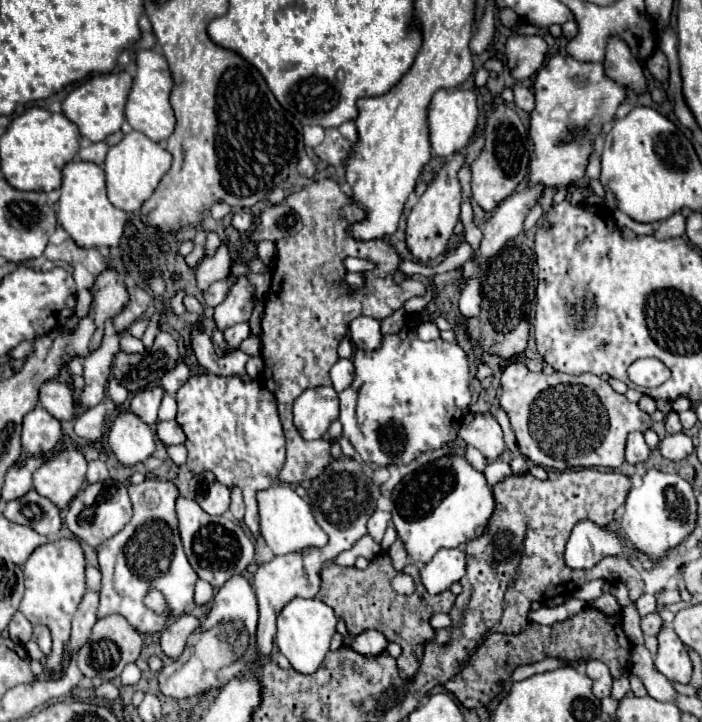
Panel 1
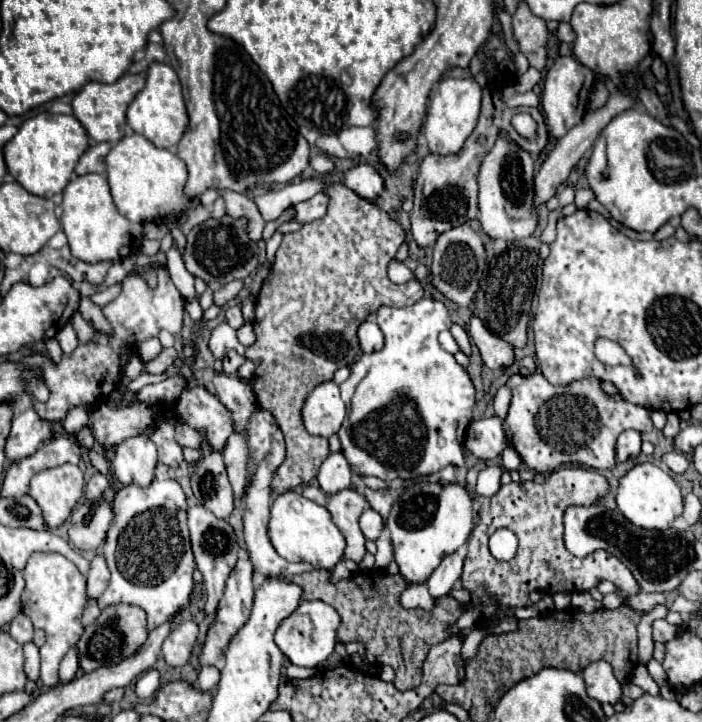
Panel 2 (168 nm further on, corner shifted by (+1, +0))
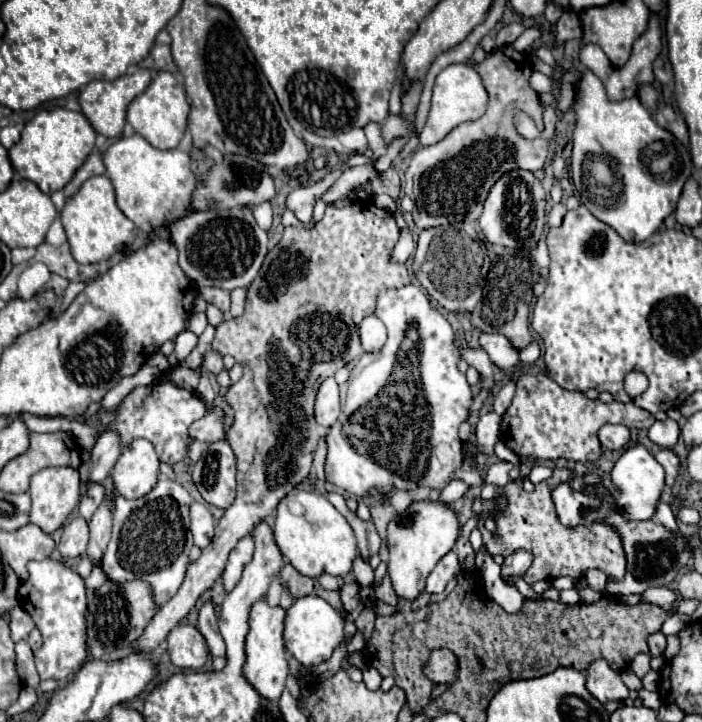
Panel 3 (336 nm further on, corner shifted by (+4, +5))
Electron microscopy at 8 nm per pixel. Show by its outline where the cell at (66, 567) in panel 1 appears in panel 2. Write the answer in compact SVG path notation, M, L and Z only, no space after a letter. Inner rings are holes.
M33 554L23 570L25 592L21 596L23 614L27 614L35 628L45 630L47 642L41 646L41 682L57 686L57 670L63 656L77 644L83 634L81 614L87 604L87 582L77 566L61 554Z

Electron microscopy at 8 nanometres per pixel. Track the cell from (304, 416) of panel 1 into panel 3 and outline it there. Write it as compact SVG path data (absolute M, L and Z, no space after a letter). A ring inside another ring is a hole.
M328 377L316 395L314 417L322 427L330 427L340 415L340 399L338 399L338 385L334 377Z

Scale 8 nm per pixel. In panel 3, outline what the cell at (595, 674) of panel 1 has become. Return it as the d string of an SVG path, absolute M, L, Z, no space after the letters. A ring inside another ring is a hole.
M596 659L594 663L590 663L586 671L586 689L596 699L600 699L600 703L606 703L612 699L618 699L618 701L628 699L628 687L622 683L620 675L610 669L606 659Z

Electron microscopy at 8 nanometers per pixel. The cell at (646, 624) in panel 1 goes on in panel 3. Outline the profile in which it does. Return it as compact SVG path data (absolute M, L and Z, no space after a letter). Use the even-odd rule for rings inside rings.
M656 631L648 637L648 647L650 647L650 655L662 655L664 647L666 647L666 635L662 631Z

